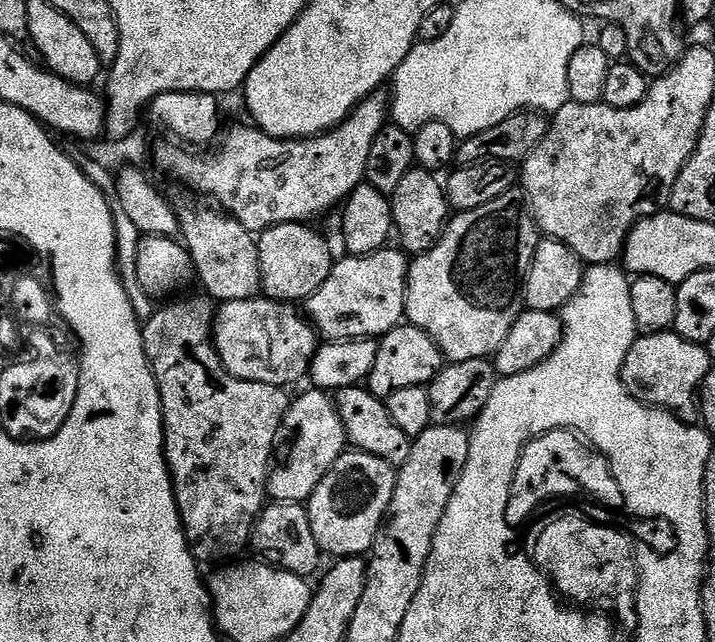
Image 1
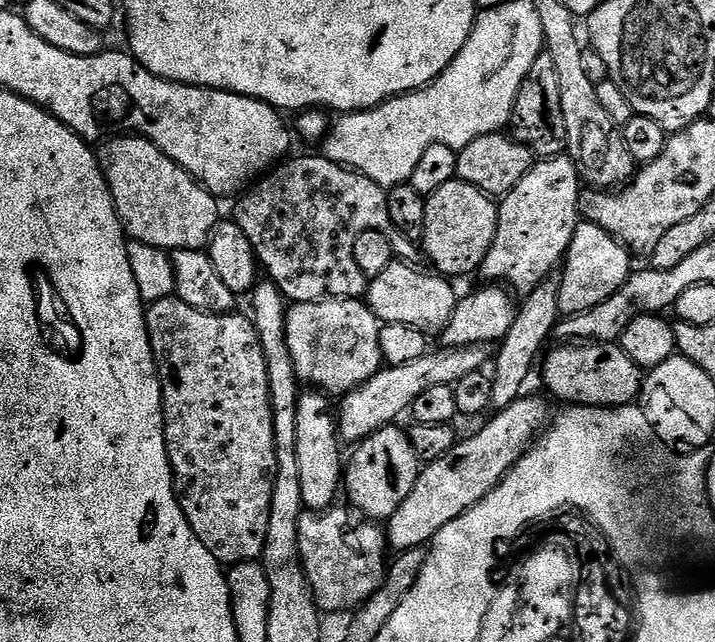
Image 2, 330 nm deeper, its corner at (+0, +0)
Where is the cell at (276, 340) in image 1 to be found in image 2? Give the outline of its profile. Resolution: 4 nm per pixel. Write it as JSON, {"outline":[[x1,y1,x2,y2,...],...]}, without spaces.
{"outline":[[360,298,293,303,286,314,286,346,294,360,297,380,336,398,353,392,374,378,384,364,381,327,380,319]]}

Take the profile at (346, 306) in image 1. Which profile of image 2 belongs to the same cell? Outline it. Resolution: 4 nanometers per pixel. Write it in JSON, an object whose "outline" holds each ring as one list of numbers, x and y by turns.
{"outline":[[393,262,382,274,371,277,366,293,366,303,381,325,402,322,402,326,414,326,429,338,439,337,450,314,454,314,458,292,452,289,453,281,431,271,419,272,419,267]]}

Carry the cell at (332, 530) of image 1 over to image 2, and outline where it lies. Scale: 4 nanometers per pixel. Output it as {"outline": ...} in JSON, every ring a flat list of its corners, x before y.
{"outline":[[400,426,379,428,374,435,359,441,355,445,356,453,347,457,342,472,342,488,345,493,348,491,347,503,372,522,389,520,394,510,406,502,406,494,414,490,414,482,420,477,422,457,414,450,407,431,396,427]]}

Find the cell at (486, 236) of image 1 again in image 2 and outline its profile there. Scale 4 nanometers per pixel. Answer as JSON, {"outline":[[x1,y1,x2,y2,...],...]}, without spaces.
{"outline":[[566,154,533,163,526,178,522,178,522,182,499,201,496,237,479,275,488,279,485,281,499,282,519,294,534,290,538,282,553,275,568,252,582,216,580,188,580,171]]}

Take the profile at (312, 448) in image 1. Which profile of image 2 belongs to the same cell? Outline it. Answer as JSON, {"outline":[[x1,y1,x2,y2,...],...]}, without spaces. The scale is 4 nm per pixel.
{"outline":[[475,344,465,348,437,347,418,362,406,362,406,366,381,367,374,378,370,378,353,392,347,392,338,404,338,431,345,441,359,442,372,436,379,428,389,427,400,415,407,413,412,404,430,386,450,384,455,386,466,374,485,371,493,363,494,348,491,344]]}

